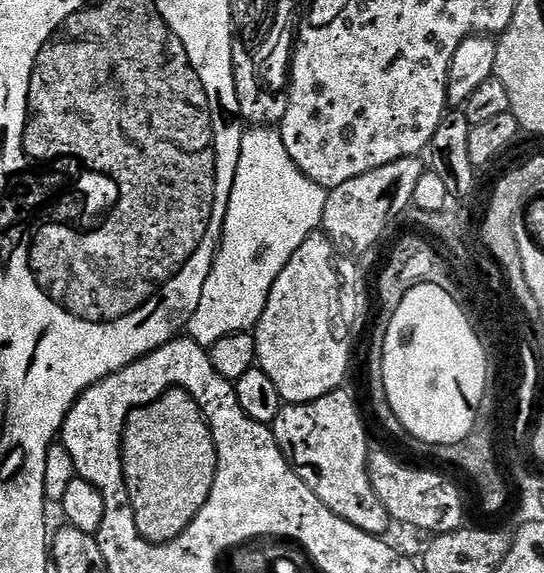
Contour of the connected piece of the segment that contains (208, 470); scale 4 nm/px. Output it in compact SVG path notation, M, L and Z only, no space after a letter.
M171 388L154 402L130 413L122 436L122 466L135 528L150 543L164 544L185 532L213 490L217 477L217 447L201 408L188 391Z

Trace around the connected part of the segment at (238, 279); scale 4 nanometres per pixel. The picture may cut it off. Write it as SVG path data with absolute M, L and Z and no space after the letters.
M252 126L245 131L238 158L238 170L234 174L234 186L230 190L230 202L226 210L220 246L216 249L206 286L202 286L198 310L194 310L194 318L190 318L186 329L193 342L207 350L214 342L218 342L218 338L226 338L239 332L252 332L255 329L262 318L262 310L266 310L266 302L270 298L270 290L278 274L286 270L286 262L290 262L294 250L298 250L298 246L302 246L302 242L306 242L306 238L313 236L323 225L327 197L328 192L319 188L292 161L275 127Z

